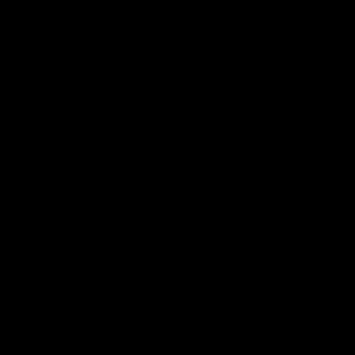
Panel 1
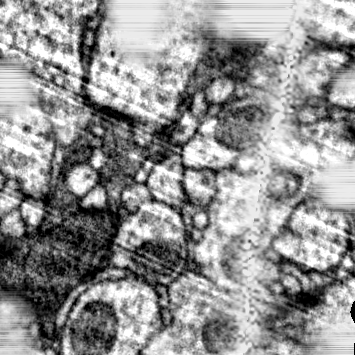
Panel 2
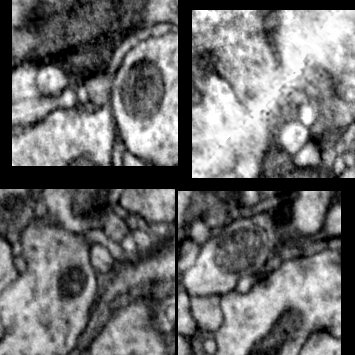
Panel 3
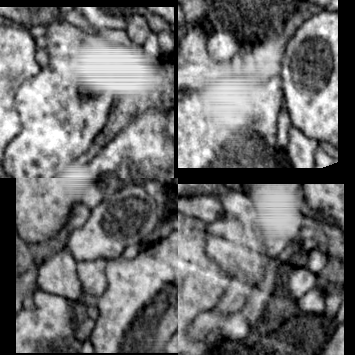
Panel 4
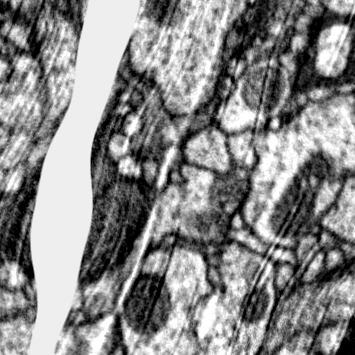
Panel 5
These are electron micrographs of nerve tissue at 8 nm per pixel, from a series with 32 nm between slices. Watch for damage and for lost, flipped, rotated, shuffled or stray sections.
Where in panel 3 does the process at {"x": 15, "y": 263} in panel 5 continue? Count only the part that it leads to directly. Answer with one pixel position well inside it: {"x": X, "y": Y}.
{"x": 52, "y": 81}

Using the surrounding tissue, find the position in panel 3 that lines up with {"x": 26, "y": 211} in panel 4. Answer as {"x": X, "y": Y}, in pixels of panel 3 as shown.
{"x": 342, "y": 71}

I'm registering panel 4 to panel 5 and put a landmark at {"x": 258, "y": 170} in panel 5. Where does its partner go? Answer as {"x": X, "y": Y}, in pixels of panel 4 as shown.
{"x": 108, "y": 297}

